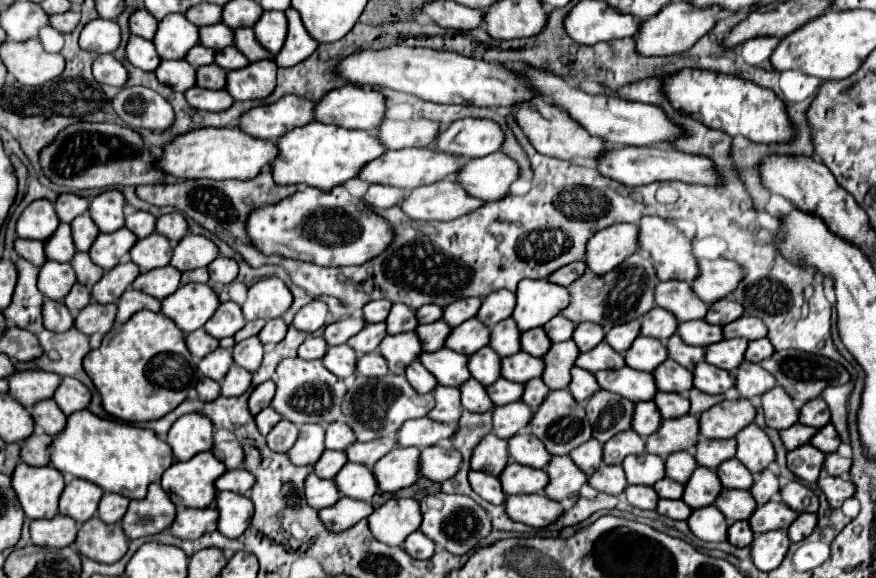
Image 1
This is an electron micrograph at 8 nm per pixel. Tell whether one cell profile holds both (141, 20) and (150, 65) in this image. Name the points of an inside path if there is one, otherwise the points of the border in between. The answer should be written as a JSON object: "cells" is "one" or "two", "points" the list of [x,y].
{"cells":"two","points":[[131,34],[137,35],[138,37],[142,37],[142,39],[148,41],[153,41]]}

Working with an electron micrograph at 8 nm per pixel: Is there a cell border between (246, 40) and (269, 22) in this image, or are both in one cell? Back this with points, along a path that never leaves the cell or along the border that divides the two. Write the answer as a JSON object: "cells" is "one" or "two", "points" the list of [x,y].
{"cells":"two","points":[[254,28],[256,39],[266,49],[268,49],[270,53],[273,53],[275,56]]}

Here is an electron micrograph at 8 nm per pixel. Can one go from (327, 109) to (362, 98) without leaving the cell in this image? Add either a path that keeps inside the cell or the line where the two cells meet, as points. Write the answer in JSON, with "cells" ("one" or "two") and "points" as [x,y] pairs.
{"cells":"one","points":[[342,99]]}

